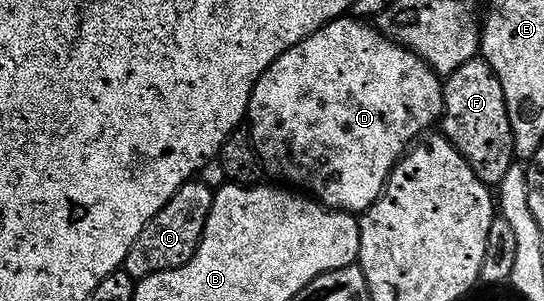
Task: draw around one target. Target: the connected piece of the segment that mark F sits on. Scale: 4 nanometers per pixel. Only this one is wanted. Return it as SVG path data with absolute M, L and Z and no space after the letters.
M472 59L445 77L442 98L445 115L447 117L450 115L458 127L457 143L461 151L465 153L470 163L476 166L479 178L486 185L498 186L502 183L506 169L512 163L514 146L504 86L500 86L500 78L485 60Z

